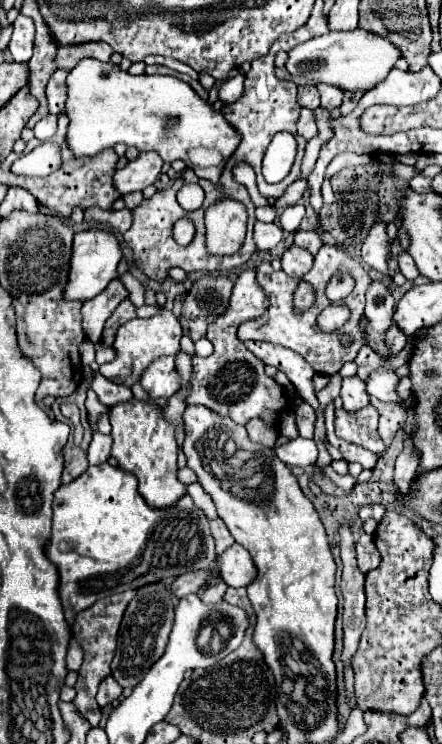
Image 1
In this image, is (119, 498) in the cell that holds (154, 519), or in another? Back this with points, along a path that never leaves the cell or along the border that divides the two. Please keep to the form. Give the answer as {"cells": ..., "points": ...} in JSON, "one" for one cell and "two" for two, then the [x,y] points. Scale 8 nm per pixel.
{"cells":"one","points":[[135,509]]}

